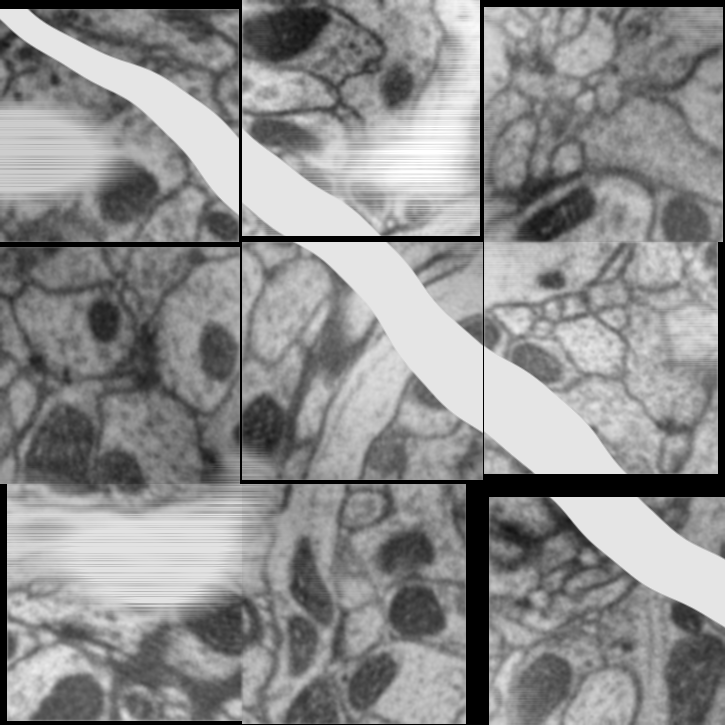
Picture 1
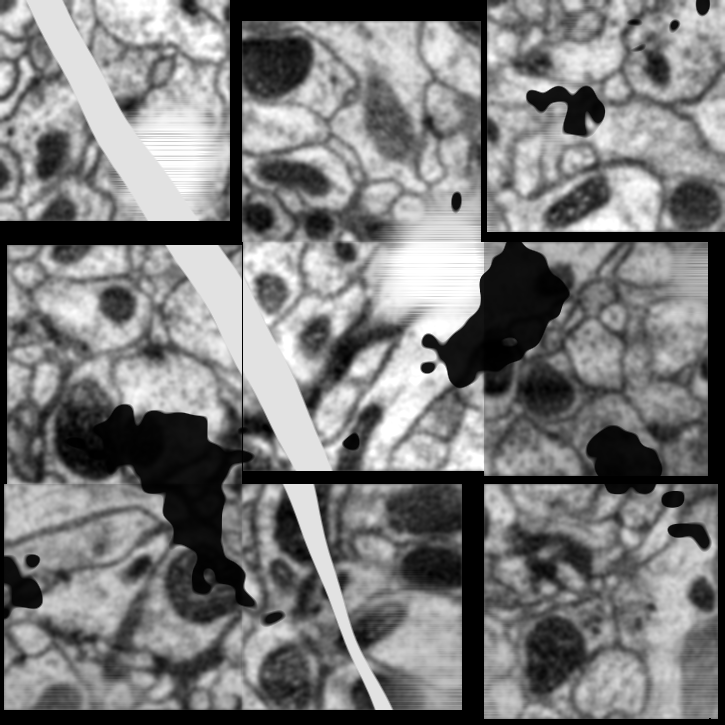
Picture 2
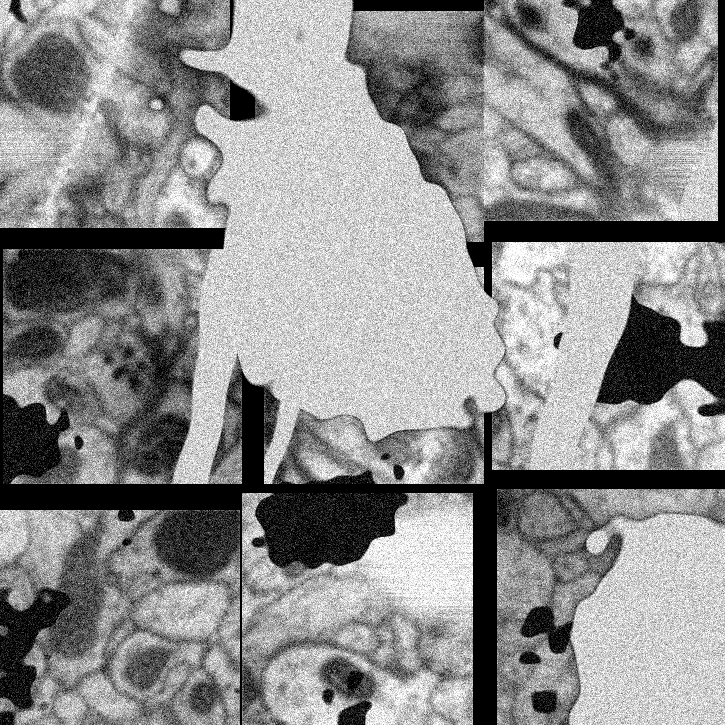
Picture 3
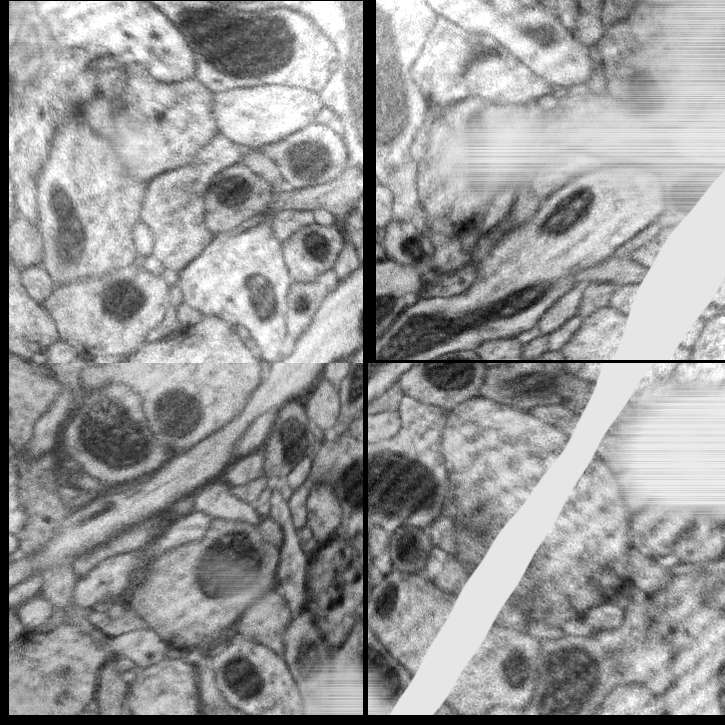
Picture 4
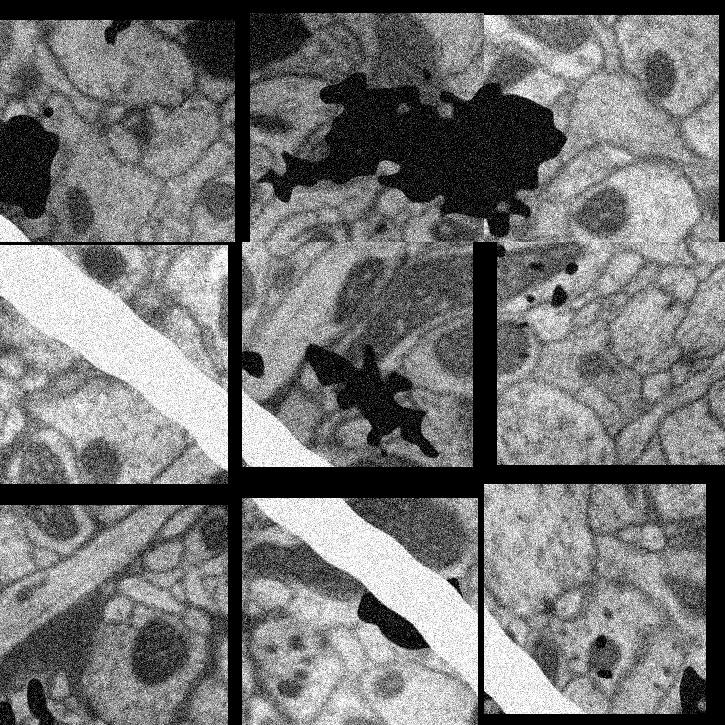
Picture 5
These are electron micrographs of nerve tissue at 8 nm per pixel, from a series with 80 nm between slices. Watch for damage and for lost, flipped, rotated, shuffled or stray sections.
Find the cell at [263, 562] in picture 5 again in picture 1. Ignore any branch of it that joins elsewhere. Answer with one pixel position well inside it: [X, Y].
[420, 533]

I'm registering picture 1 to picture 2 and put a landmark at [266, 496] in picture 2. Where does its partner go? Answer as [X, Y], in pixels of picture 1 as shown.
[276, 551]

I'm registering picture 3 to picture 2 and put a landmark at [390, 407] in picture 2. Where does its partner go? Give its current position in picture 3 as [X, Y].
[570, 136]

